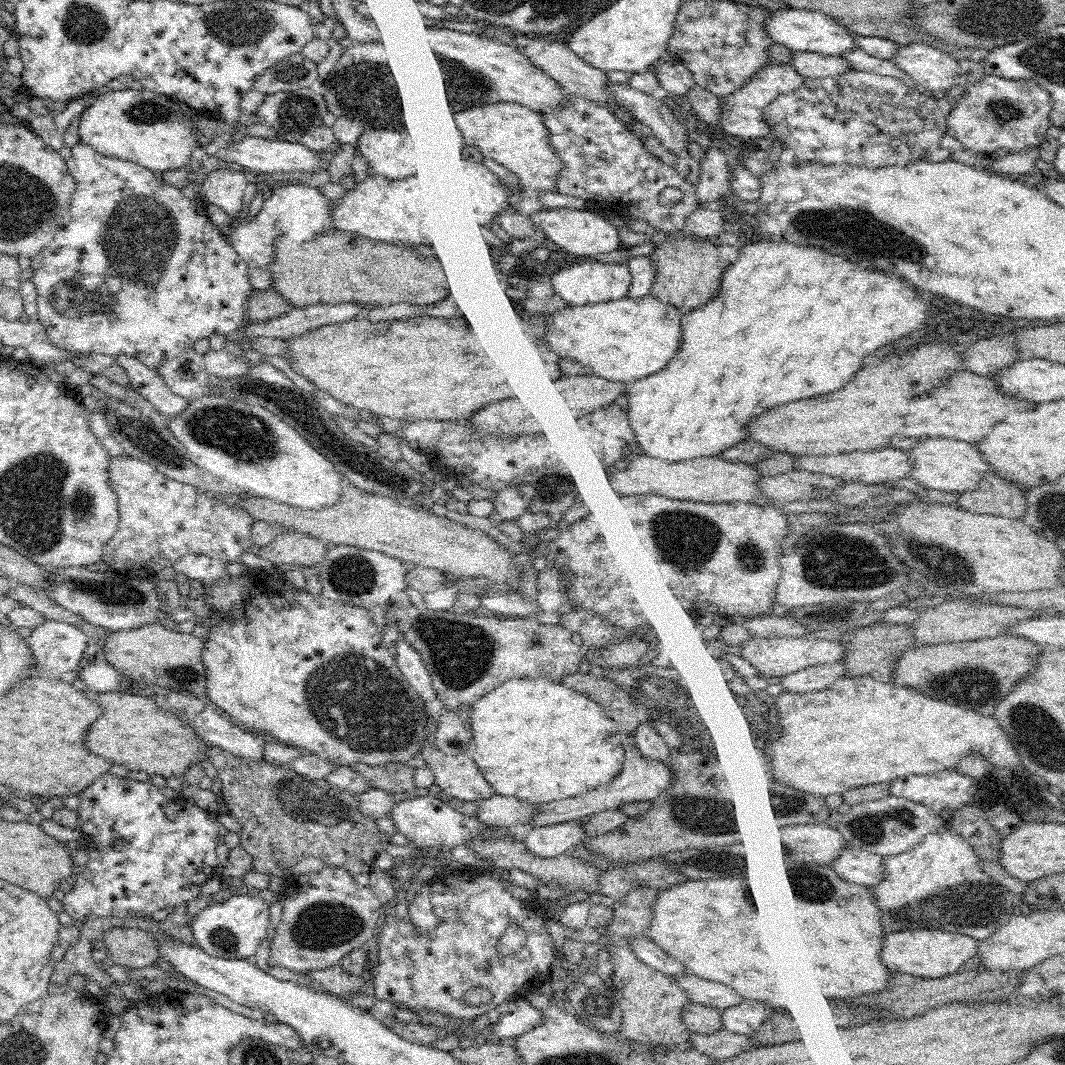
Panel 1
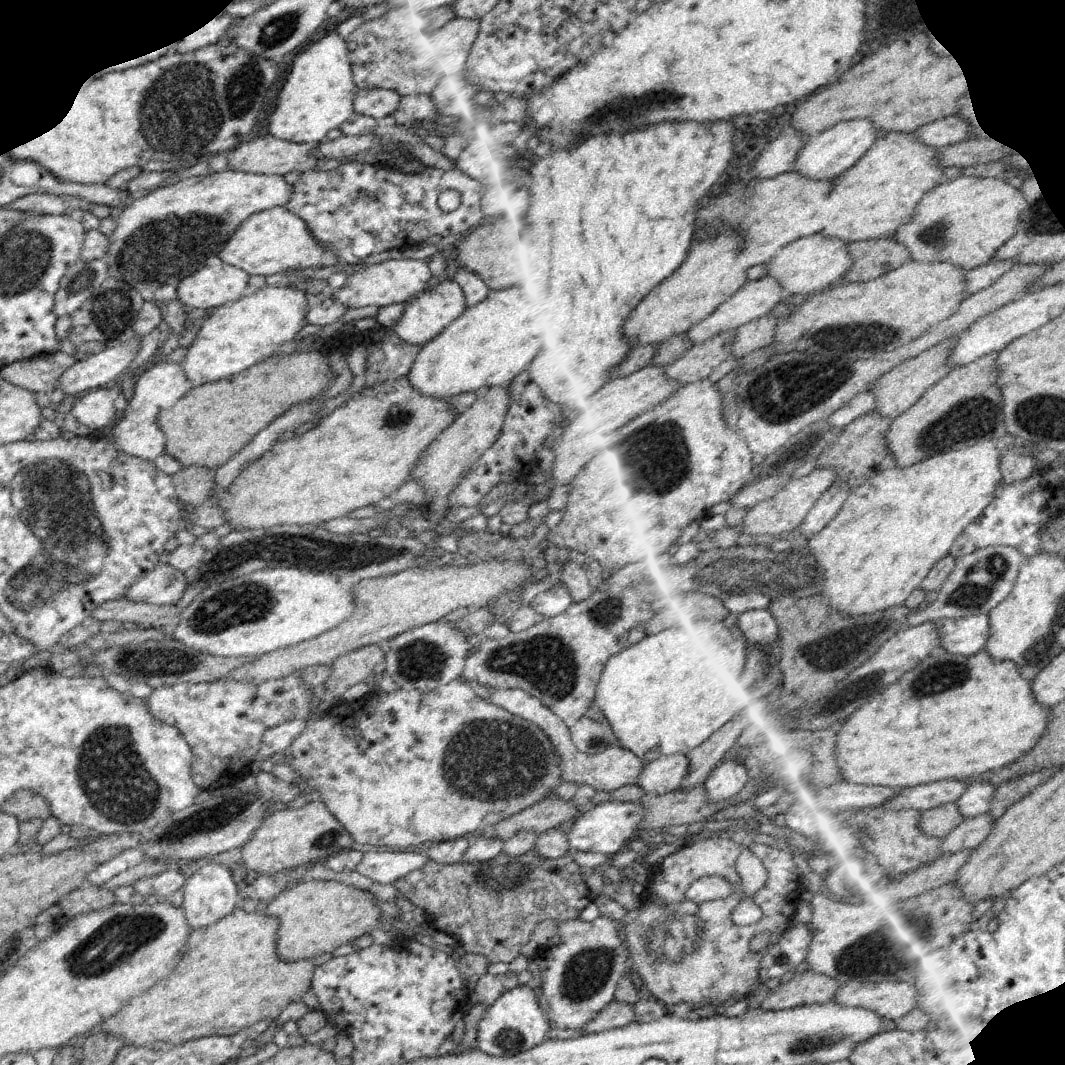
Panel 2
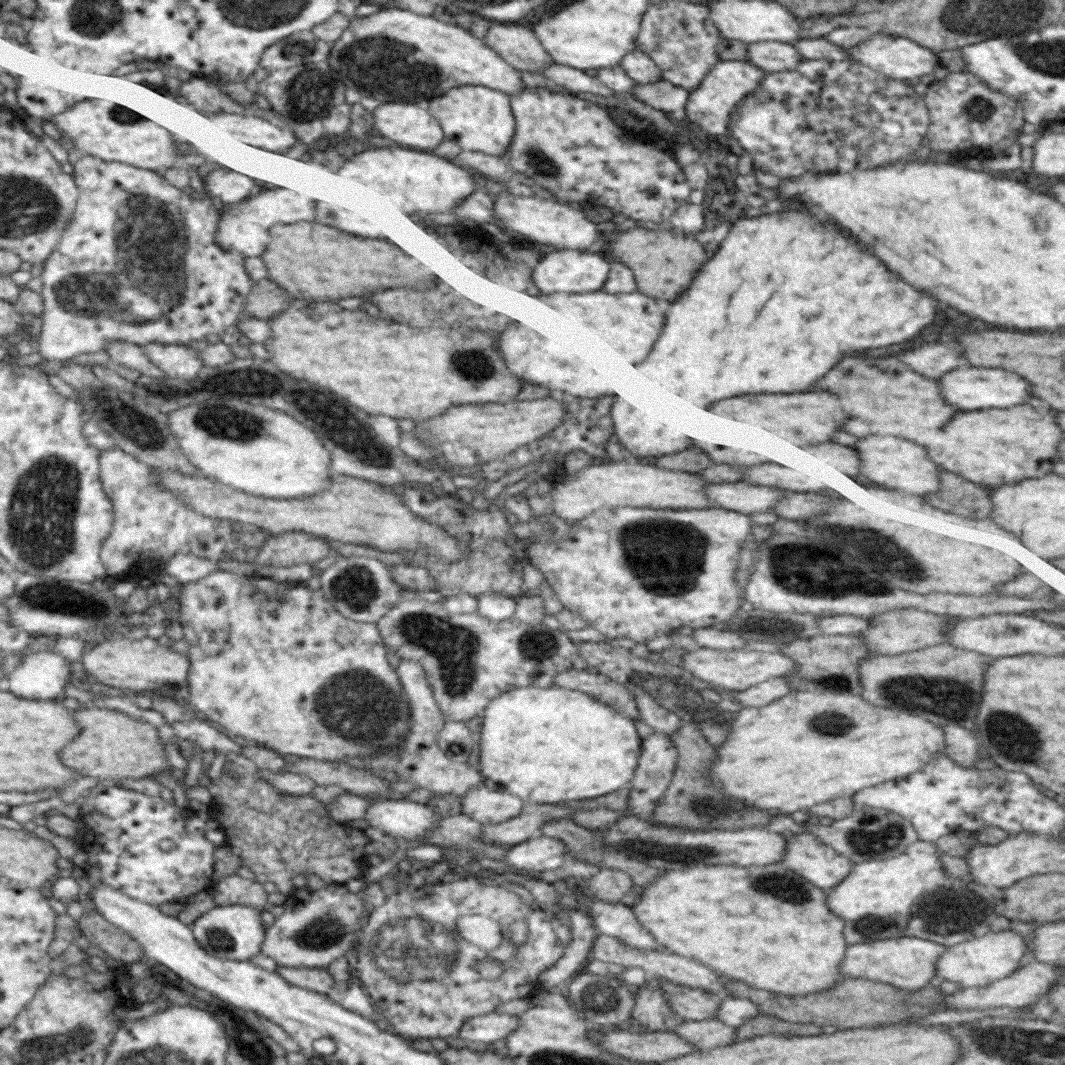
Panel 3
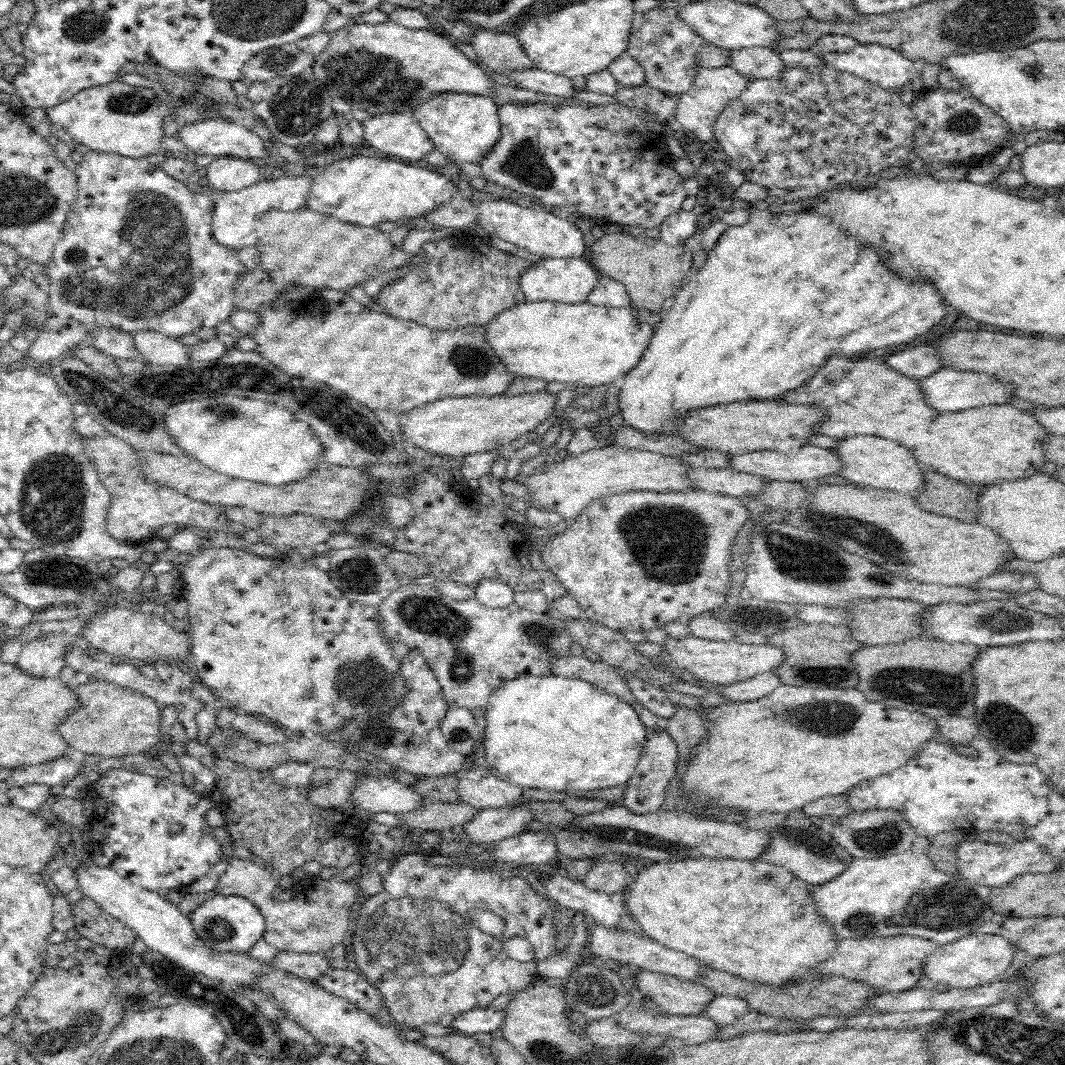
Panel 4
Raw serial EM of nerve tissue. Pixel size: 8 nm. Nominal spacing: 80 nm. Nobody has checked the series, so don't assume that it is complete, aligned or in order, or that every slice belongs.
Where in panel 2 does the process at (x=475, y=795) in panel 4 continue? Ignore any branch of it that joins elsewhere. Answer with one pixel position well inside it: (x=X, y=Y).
(x=662, y=775)

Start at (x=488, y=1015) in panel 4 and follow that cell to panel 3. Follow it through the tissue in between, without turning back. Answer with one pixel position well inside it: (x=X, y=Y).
(x=493, y=1026)

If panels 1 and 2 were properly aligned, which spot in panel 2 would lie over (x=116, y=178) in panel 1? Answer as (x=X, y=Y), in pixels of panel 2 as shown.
(x=1, y=464)

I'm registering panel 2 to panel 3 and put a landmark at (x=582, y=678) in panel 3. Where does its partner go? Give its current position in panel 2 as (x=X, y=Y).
(x=659, y=618)

